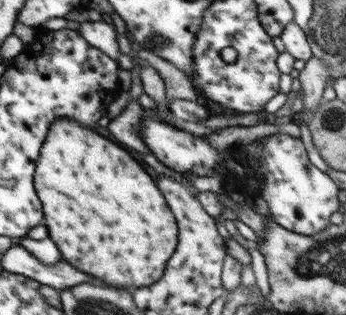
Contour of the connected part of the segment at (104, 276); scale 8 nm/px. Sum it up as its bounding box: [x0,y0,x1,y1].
[35,117,177,287]

